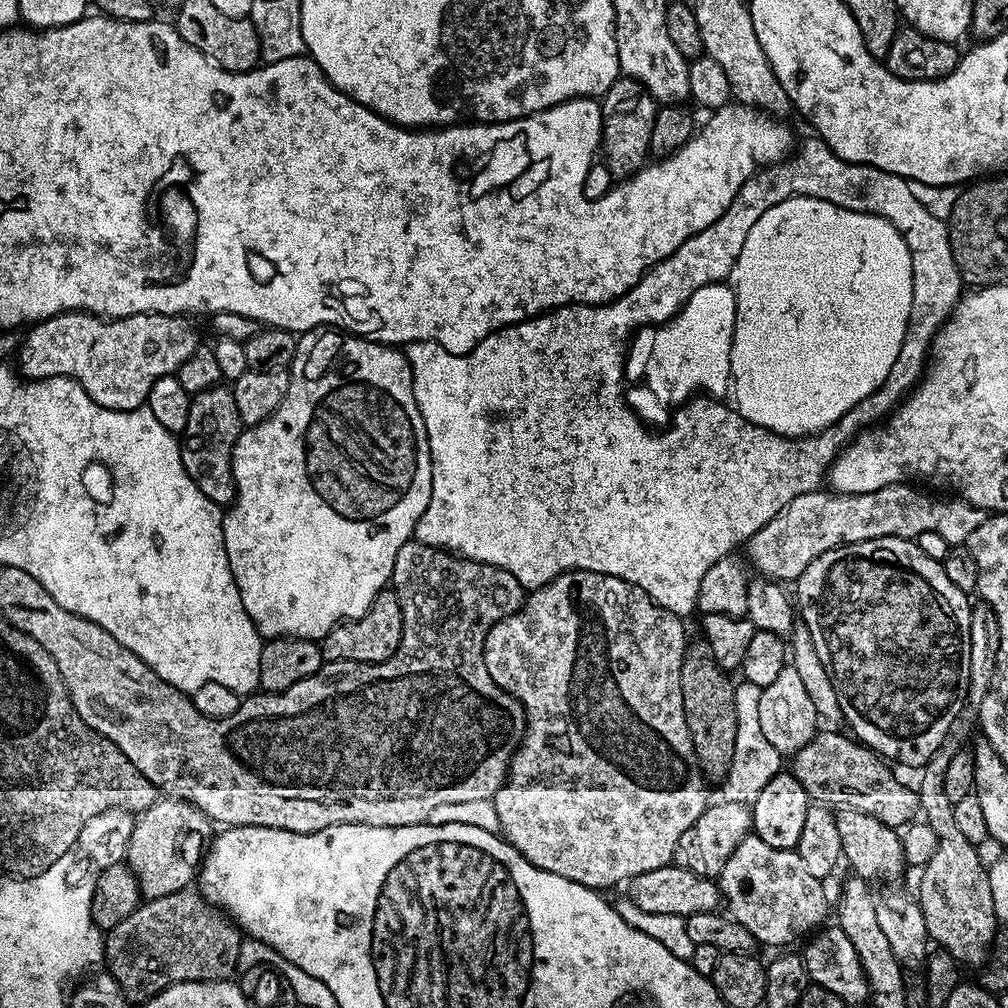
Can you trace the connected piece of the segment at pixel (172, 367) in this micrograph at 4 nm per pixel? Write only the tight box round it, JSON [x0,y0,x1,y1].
[18,312,198,412]

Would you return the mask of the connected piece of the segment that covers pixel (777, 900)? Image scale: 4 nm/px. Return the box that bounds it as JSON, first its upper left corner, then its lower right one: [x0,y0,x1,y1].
[718,834,830,944]

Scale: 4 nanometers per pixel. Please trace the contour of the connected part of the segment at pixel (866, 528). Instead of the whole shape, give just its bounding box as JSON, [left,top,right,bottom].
[747,483,986,582]

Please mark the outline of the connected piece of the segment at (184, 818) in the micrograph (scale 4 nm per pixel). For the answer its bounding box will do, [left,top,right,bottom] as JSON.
[126,799,214,898]

